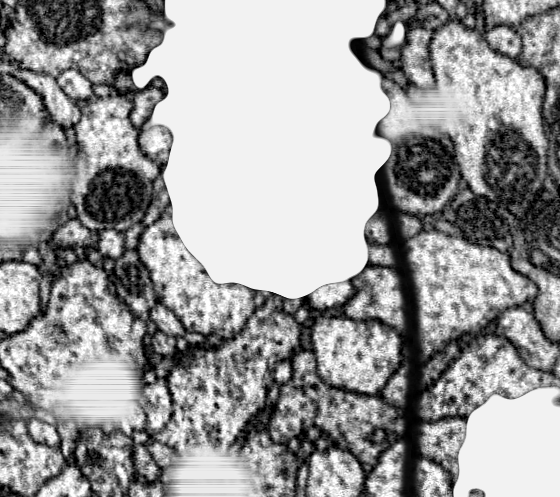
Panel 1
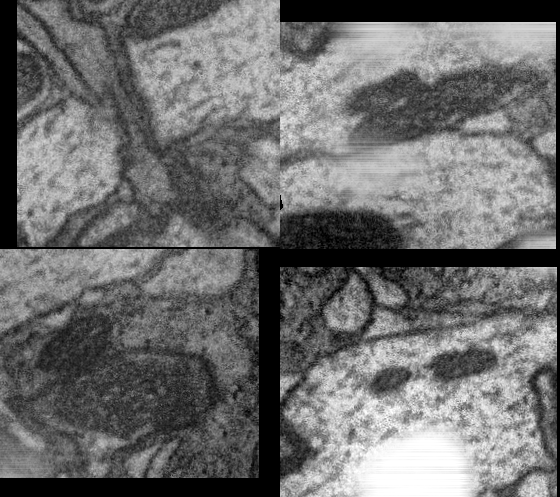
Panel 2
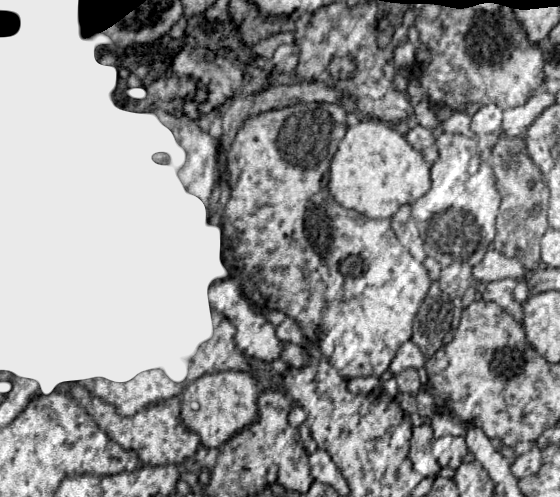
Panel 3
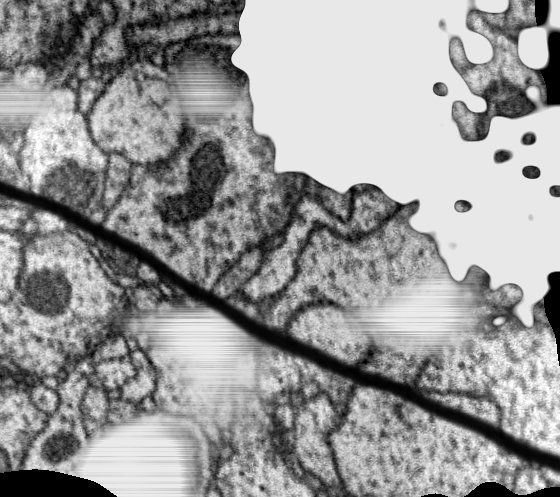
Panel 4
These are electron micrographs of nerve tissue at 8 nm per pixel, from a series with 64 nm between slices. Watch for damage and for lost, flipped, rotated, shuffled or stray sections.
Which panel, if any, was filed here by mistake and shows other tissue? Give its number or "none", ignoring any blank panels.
2

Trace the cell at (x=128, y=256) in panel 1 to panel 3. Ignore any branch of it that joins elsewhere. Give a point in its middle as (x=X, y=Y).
(x=433, y=321)

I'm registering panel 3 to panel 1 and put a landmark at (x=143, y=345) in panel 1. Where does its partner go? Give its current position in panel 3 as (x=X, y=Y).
(x=427, y=381)

